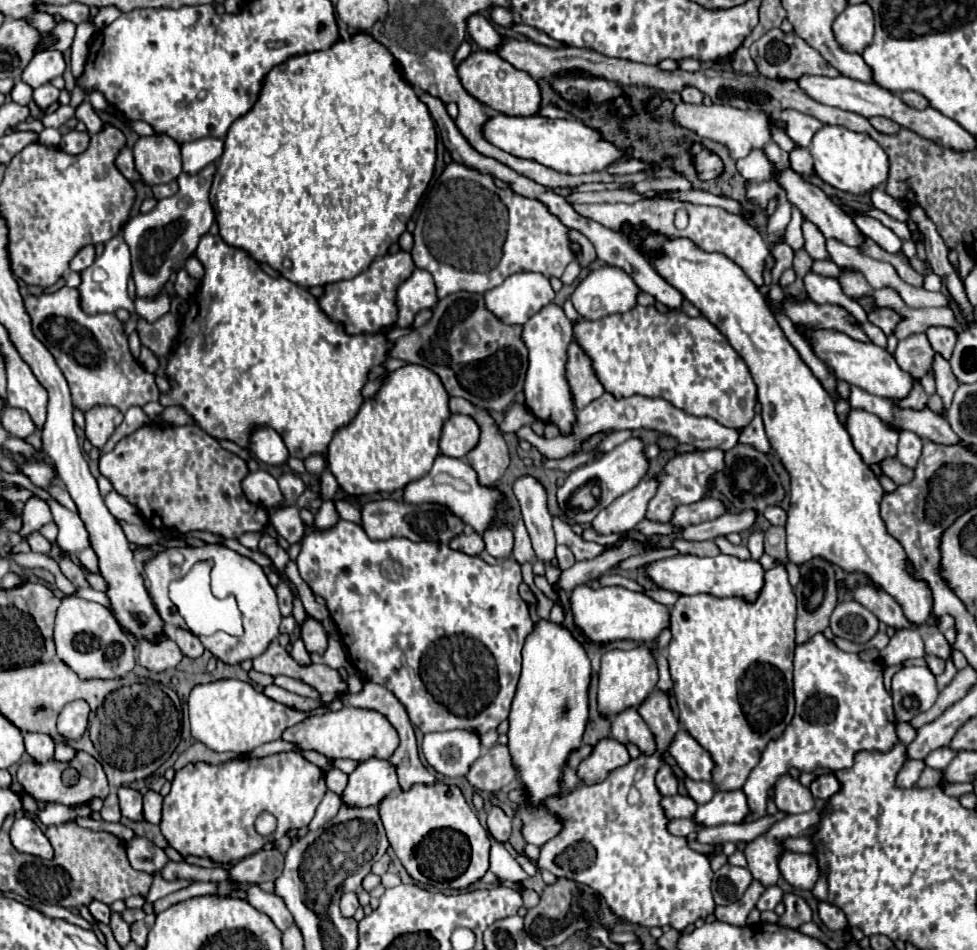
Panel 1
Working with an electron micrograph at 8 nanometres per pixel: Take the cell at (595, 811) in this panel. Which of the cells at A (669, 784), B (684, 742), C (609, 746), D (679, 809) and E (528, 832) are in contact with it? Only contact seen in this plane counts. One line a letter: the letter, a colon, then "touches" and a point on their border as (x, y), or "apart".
A: touches (655, 781)
B: touches (672, 739)
C: touches (606, 776)
D: touches (663, 808)
E: touches (559, 822)

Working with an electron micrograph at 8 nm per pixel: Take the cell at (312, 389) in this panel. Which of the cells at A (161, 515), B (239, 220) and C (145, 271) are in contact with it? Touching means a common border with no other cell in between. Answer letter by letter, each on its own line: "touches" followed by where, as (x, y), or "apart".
A: touches (206, 432)
B: touches (237, 247)
C: touches (199, 241)

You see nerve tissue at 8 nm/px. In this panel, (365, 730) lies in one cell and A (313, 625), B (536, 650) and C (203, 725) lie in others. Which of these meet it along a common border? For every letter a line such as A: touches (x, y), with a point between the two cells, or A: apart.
A: apart
B: apart
C: touches (293, 725)

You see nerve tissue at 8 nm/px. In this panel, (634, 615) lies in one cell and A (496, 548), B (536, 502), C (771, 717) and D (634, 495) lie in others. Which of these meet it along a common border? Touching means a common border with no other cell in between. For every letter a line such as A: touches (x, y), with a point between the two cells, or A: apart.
A: apart
B: apart
C: touches (669, 617)
D: apart

